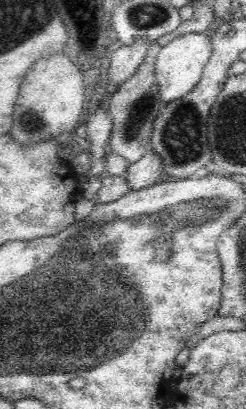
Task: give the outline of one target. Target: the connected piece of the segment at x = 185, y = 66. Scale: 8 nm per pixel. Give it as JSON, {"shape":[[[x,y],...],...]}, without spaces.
{"shape":[[[203,32],[180,35],[160,49],[155,61],[155,87],[163,105],[187,95],[195,84],[199,83],[203,67],[209,61],[209,57],[211,57],[211,40],[210,36]]]}

